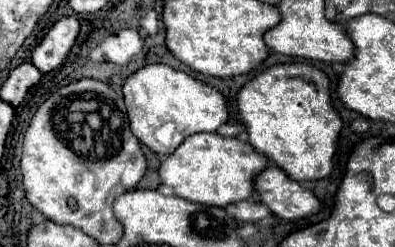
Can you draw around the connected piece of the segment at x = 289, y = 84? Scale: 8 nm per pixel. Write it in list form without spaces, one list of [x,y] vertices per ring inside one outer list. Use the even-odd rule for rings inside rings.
[[[286,63],[262,71],[238,93],[238,109],[248,129],[250,145],[268,155],[292,179],[318,181],[326,179],[334,169],[332,159],[342,119],[332,105],[330,85],[324,71],[306,63]]]

